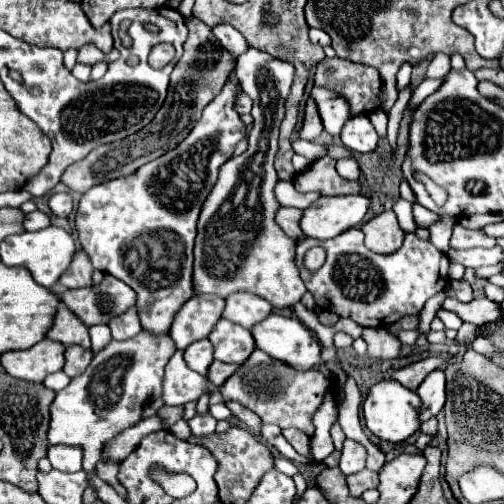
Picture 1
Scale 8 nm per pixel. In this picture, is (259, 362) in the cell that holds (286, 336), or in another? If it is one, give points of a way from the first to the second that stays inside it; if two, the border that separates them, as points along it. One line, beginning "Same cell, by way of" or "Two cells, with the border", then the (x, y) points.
Two cells, with the border (256, 348), (259, 348), (262, 352), (276, 360), (285, 362), (297, 371), (306, 371), (316, 367), (326, 376), (331, 377)

